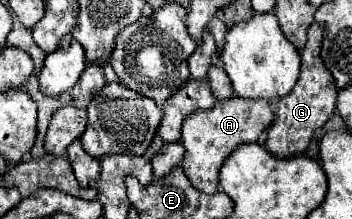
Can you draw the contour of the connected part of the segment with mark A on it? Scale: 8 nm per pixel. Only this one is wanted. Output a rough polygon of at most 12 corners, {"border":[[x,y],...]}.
{"border":[[216,101],[184,121],[182,169],[202,193],[274,123],[266,101]]}

